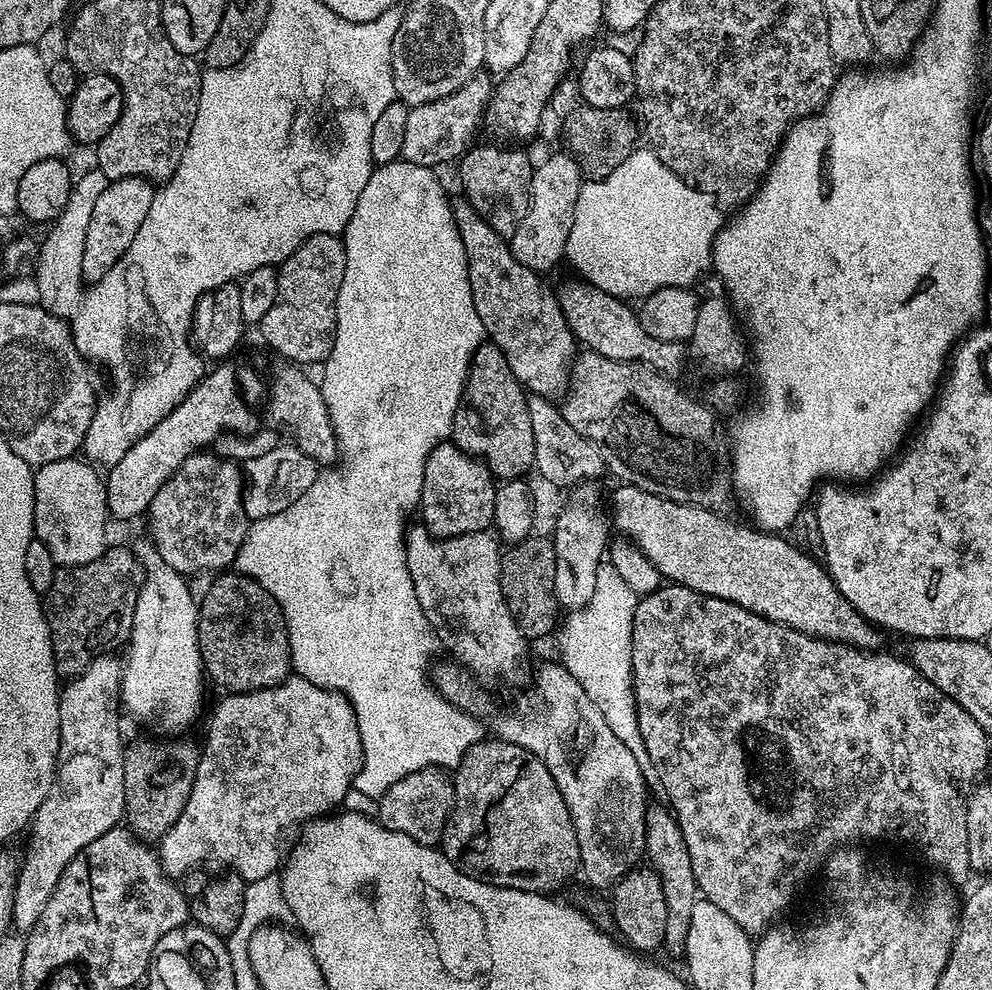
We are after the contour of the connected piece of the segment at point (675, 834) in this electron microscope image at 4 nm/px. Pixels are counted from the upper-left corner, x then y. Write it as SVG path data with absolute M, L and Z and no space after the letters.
M663 803L654 804L644 813L644 851L647 863L662 882L662 898L666 898L666 934L663 947L680 954L684 951L686 934L690 930L690 910L694 910L696 905L698 889L694 866L690 866L690 850L686 850L686 838L682 838L682 830L675 815Z

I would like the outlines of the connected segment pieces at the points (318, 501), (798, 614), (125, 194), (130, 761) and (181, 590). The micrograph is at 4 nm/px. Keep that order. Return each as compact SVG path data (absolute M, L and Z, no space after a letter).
M403 158L390 162L389 164L381 164L373 171L370 182L366 182L366 190L362 190L361 196L358 198L358 206L354 206L354 214L350 218L350 222L344 227L342 239L344 242L344 249L346 250L346 274L342 274L342 286L338 290L338 302L336 303L336 337L334 338L334 346L330 350L327 360L322 365L324 377L319 377L318 383L320 385L320 393L328 407L330 414L330 422L334 426L334 434L336 435L336 443L340 445L340 455L338 463L331 470L325 474L317 475L315 482L310 486L310 490L306 490L306 494L302 494L302 498L298 498L298 502L294 502L290 506L286 506L286 510L282 510L278 514L270 514L261 520L252 520L248 529L248 536L244 539L244 544L240 547L240 552L236 556L234 565L235 571L242 576L249 576L257 584L261 584L266 591L278 602L278 606L284 615L284 621L288 627L288 641L290 642L290 654L292 655L292 667L295 675L306 678L310 682L314 682L323 688L331 688L333 692L343 692L347 696L348 701L352 703L352 709L356 715L358 722L358 732L362 738L362 766L358 770L356 777L352 779L352 787L363 794L368 794L371 798L376 800L380 799L382 794L386 794L386 790L390 790L390 786L394 786L394 782L398 782L398 778L406 778L406 774L414 774L423 768L442 768L445 770L454 770L462 762L465 754L475 746L482 738L480 732L480 724L471 715L471 711L463 708L457 708L444 696L436 691L433 681L430 679L430 665L433 663L432 655L435 654L436 648L438 652L438 641L436 633L432 630L432 623L426 618L426 614L422 614L422 606L418 606L418 594L416 587L412 581L412 575L408 569L408 559L406 558L406 550L404 549L404 538L406 535L406 525L409 523L408 515L415 513L420 507L420 495L422 494L422 478L426 470L426 458L434 451L439 444L445 443L449 439L452 430L452 419L458 410L458 402L460 395L464 392L464 379L468 376L468 368L472 364L472 356L475 354L477 348L485 343L486 337L484 335L484 327L482 326L482 318L478 318L478 310L474 310L474 298L470 294L470 278L468 277L468 263L466 262L466 250L462 246L462 238L458 234L458 226L452 217L452 200L450 196L444 193L444 188L440 185L440 180L436 177L437 173L431 168L426 166L418 166L414 162L405 160Z
M620 484L613 490L610 520L612 524L616 523L617 530L624 535L621 537L627 543L646 554L646 558L660 571L665 581L681 584L703 596L734 602L770 622L805 632L807 636L817 636L819 640L836 640L839 644L853 644L865 650L881 647L881 633L861 612L854 610L845 596L840 595L838 586L832 581L832 575L823 563L817 557L815 560L807 556L790 541L783 540L783 535L766 532L747 523L735 524L719 511L695 508L693 504L676 504L629 484Z
M124 178L105 183L98 202L94 202L94 214L90 214L90 226L86 226L86 246L82 250L82 270L88 282L101 280L126 254L138 226L150 214L154 188L142 178Z
M188 738L164 739L168 740L136 740L133 744L129 743L124 750L124 820L134 835L145 842L158 842L168 833L170 826L174 826L174 822L178 822L178 818L186 806L186 798L190 798L190 790L194 786L194 774L198 770L198 762L200 761L201 749L198 747L197 741L195 744L192 740L184 740Z
M161 564L147 571L138 594L132 639L124 668L122 704L136 716L160 712L160 724L168 734L184 734L200 716L206 669L200 657L196 629L198 600L188 589L185 573Z

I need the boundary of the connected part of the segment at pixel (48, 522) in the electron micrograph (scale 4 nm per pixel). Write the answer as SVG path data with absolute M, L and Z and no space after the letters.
M79 457L59 459L39 465L34 471L34 532L48 549L57 567L73 568L96 561L107 551L108 530L106 528L110 513L106 502L105 479L89 461Z

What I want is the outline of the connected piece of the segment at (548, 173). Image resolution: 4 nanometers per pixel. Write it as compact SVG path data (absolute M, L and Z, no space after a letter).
M567 151L556 152L535 165L526 218L522 218L522 226L518 226L510 238L514 258L518 258L522 266L548 274L559 260L565 259L564 251L570 238L570 226L574 226L574 206L578 206L581 183L582 173L578 162Z

